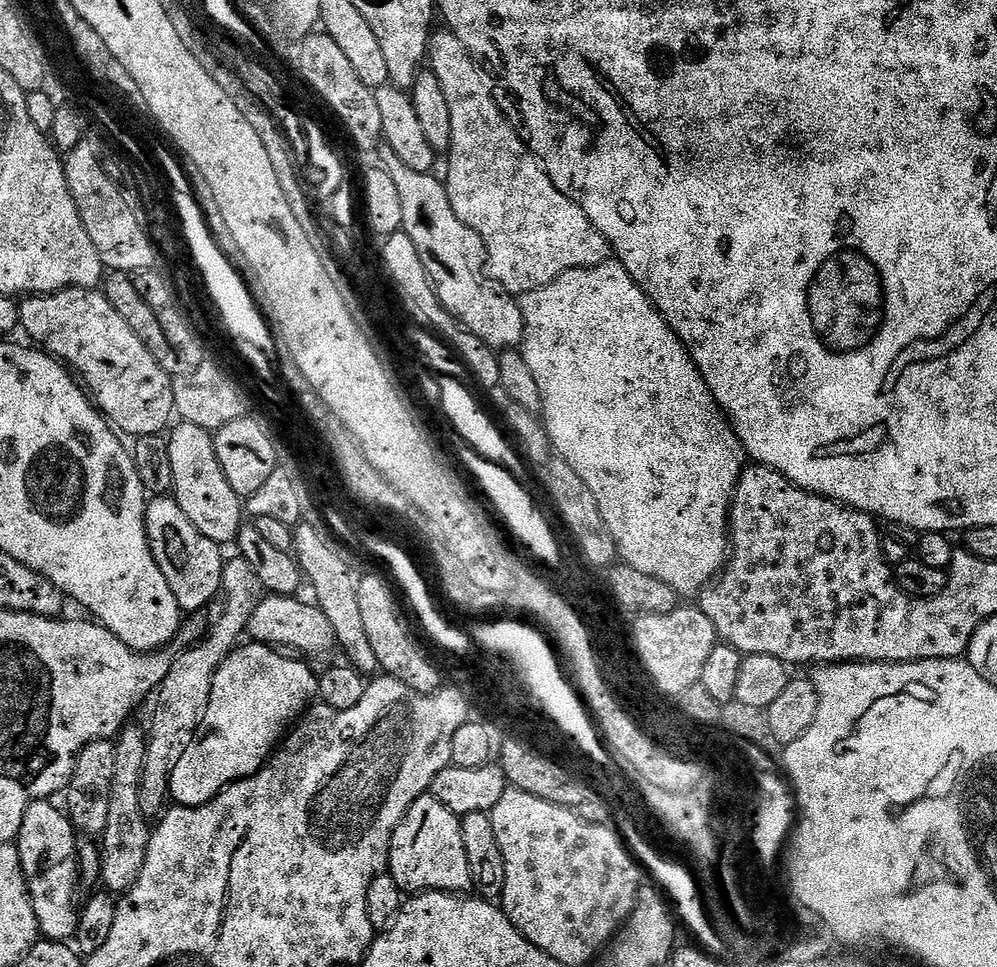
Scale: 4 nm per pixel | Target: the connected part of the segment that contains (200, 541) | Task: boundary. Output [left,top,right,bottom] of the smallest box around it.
[144,495,226,614]

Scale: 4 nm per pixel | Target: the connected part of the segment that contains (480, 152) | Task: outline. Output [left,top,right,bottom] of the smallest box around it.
[427,30,610,294]

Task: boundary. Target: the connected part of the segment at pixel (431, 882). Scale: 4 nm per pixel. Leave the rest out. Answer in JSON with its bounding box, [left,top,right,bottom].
[387,794,472,894]

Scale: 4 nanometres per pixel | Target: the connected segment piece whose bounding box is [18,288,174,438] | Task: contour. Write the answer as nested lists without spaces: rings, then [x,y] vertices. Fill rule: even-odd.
[[[64,288],[46,296],[35,295],[21,299],[18,309],[20,328],[33,340],[29,341],[49,356],[63,362],[79,377],[93,405],[117,433],[125,437],[132,436],[131,438],[158,436],[165,431],[164,427],[169,427],[168,419],[173,419],[174,416],[173,377],[162,370],[154,354],[150,354],[150,350],[142,342],[140,333],[134,331],[130,322],[126,322],[126,318],[118,314],[118,310],[108,301],[103,291],[95,288]]]

